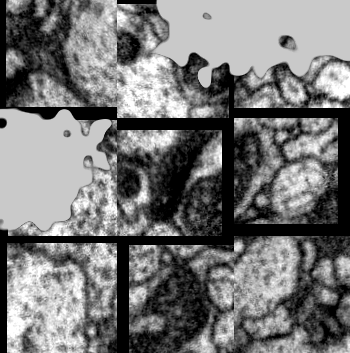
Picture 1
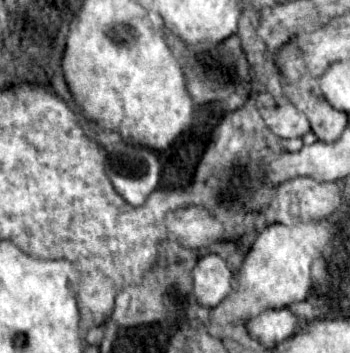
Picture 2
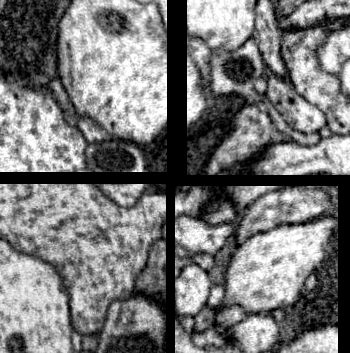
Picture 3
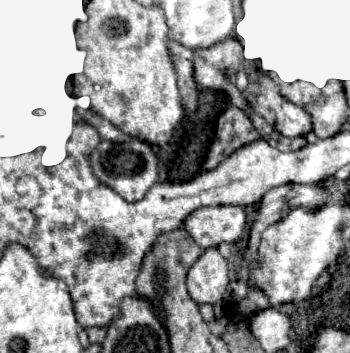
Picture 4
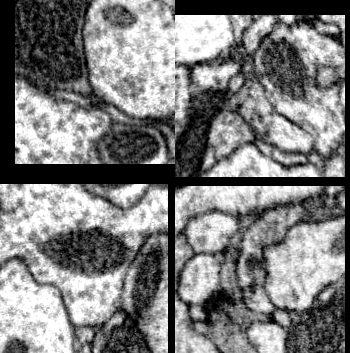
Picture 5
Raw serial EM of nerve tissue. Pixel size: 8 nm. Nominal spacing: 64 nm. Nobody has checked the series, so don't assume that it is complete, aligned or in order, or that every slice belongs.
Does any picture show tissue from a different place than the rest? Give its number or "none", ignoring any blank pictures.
none

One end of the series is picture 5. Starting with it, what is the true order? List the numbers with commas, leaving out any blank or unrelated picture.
5, 4, 3, 2, 1

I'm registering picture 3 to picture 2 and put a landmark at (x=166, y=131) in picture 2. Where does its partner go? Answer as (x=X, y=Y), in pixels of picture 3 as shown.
(x=151, y=127)

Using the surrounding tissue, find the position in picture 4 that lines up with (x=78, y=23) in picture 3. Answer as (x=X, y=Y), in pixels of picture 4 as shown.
(x=86, y=37)

